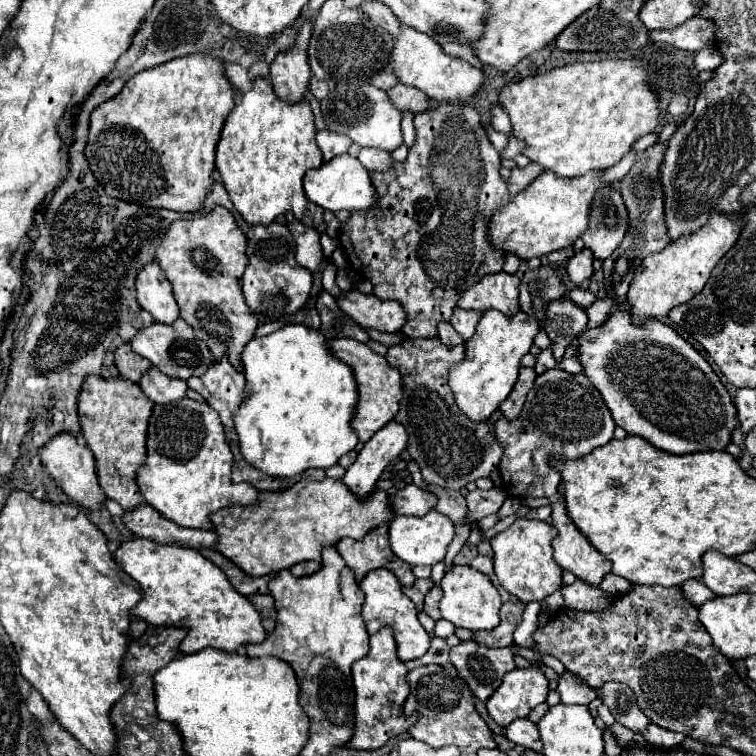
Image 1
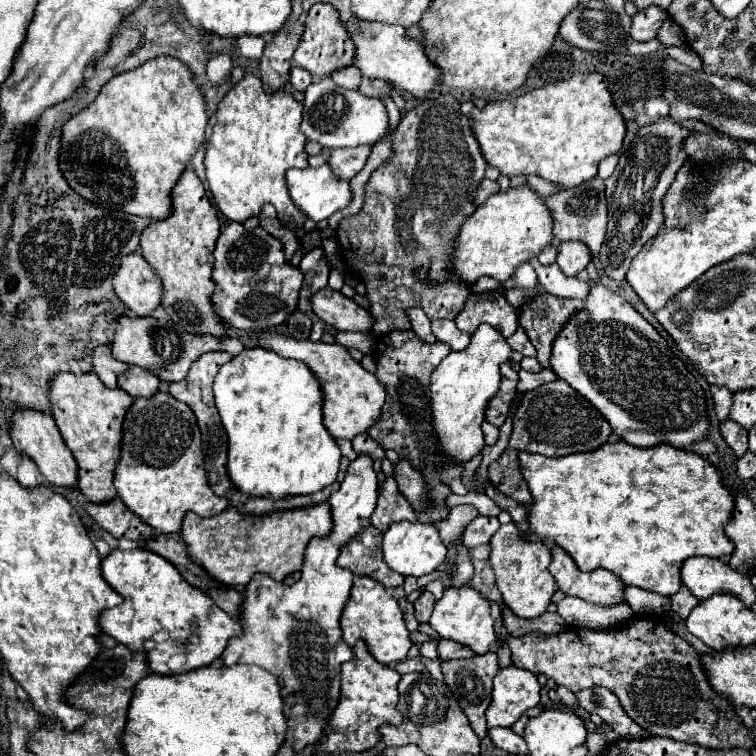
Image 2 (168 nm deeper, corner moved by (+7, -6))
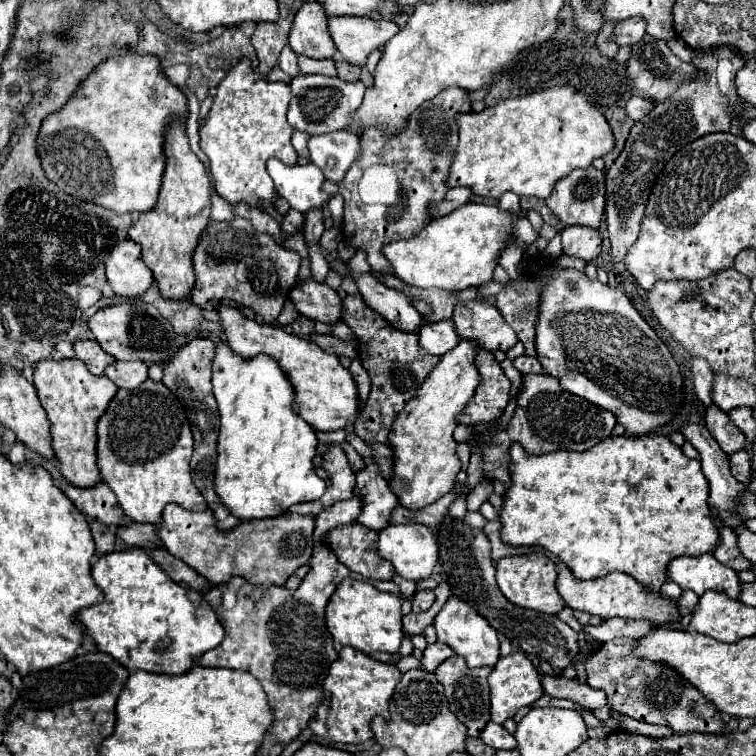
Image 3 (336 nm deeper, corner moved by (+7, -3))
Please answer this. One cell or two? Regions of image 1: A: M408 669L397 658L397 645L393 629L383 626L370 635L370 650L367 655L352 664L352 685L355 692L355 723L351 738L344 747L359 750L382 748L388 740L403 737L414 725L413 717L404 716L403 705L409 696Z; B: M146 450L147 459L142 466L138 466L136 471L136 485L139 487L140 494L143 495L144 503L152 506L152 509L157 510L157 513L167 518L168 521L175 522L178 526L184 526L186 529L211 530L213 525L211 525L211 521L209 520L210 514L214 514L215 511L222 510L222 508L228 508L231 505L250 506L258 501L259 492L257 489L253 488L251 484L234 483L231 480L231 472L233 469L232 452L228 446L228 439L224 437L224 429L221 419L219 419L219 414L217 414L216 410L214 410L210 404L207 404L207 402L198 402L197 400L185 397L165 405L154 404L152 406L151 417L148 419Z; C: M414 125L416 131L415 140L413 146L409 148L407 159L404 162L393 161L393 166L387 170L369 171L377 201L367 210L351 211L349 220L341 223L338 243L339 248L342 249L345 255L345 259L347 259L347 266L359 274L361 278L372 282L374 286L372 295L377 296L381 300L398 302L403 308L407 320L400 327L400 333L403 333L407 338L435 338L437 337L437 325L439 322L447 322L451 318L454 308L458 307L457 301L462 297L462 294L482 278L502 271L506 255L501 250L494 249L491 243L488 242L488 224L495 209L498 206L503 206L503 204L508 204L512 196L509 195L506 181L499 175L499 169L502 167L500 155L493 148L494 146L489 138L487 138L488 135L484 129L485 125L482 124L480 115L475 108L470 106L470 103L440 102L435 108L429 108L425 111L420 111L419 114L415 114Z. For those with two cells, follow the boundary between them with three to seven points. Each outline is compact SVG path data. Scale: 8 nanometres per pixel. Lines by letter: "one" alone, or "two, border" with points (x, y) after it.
A: one
B: one
C: one

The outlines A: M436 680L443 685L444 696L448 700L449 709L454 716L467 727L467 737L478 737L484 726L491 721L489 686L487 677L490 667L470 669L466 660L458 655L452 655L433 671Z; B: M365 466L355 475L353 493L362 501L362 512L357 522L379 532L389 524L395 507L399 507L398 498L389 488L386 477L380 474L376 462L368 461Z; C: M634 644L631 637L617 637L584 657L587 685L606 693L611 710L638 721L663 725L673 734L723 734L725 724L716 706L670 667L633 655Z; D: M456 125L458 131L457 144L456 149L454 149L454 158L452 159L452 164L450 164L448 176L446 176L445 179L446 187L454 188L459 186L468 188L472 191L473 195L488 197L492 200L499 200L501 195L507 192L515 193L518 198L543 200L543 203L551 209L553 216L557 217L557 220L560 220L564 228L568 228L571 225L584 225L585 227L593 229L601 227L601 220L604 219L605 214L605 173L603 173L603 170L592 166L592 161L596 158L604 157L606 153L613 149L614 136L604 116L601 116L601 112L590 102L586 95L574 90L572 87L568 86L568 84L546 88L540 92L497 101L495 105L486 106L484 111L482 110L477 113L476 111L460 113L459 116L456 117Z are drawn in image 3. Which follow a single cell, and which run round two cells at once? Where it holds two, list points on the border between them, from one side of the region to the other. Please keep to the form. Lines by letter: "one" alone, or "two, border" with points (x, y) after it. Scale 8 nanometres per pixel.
A: one
B: one
C: one
D: two, border (591, 164), (585, 168), (574, 168), (562, 176), (553, 185), (551, 193), (542, 199)

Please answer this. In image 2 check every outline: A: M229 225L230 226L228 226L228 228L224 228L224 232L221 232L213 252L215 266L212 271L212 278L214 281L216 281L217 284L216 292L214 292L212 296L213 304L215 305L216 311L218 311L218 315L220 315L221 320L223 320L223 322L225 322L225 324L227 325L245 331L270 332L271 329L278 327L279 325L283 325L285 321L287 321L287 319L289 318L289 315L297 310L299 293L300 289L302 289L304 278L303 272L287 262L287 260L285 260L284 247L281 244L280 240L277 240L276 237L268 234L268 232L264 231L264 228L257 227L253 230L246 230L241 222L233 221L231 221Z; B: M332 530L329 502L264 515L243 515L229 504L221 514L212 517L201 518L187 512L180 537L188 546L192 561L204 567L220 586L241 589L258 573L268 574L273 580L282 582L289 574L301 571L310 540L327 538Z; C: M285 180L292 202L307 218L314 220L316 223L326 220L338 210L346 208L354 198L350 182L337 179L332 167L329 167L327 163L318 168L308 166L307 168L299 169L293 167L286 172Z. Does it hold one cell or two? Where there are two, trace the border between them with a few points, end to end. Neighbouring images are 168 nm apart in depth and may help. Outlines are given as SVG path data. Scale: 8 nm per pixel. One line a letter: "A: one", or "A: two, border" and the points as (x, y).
A: one
B: one
C: one

